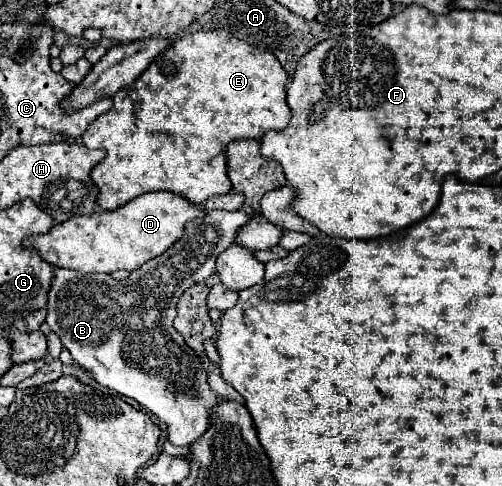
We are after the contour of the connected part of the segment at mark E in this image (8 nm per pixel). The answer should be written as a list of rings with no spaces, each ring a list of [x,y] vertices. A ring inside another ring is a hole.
[[[226,29],[196,31],[174,41],[148,65],[136,83],[112,97],[114,107],[96,117],[82,135],[86,147],[106,149],[106,159],[92,171],[92,181],[100,189],[98,205],[102,209],[118,209],[148,191],[172,191],[196,205],[202,205],[208,197],[230,193],[226,161],[214,163],[214,159],[226,153],[230,141],[262,139],[264,133],[282,131],[288,125],[286,85],[288,73],[270,51],[248,45]]]

